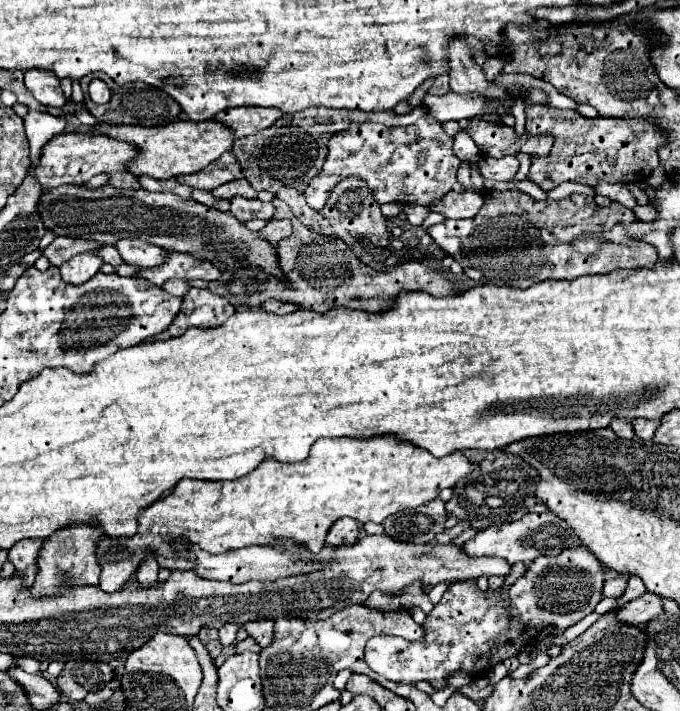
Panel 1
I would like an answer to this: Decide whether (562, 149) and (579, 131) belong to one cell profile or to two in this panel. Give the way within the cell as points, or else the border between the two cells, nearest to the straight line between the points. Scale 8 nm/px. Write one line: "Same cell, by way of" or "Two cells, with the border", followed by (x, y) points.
Same cell, by way of (564, 135)

